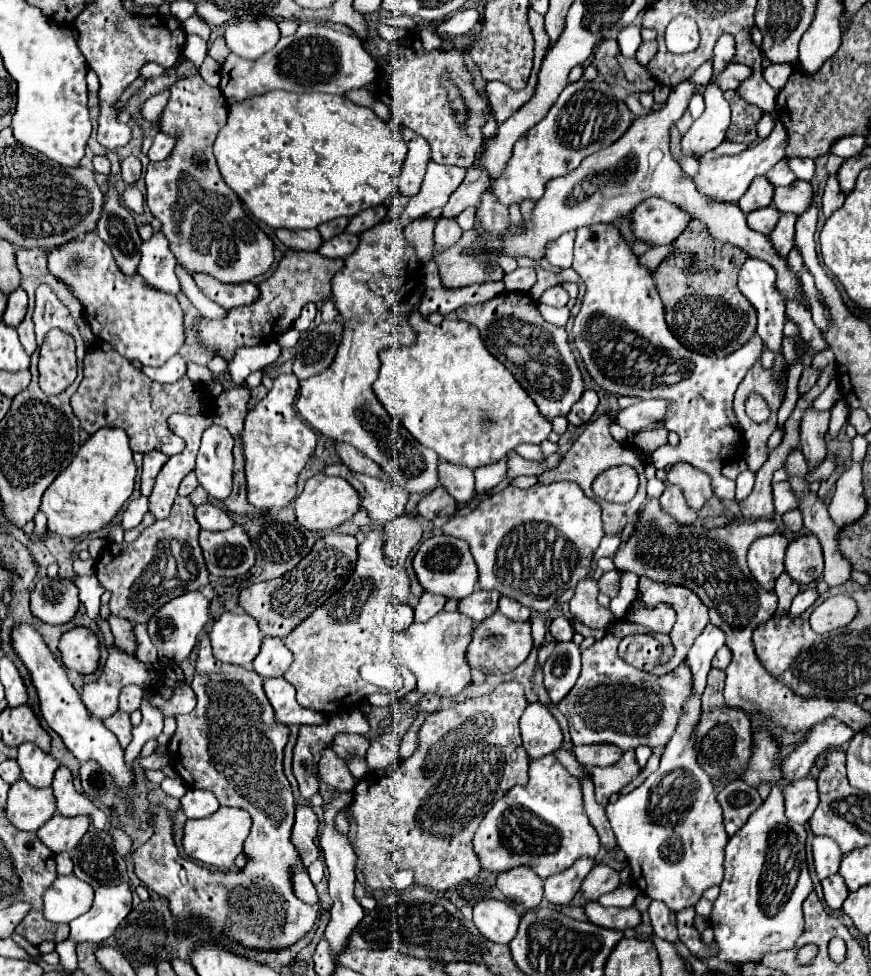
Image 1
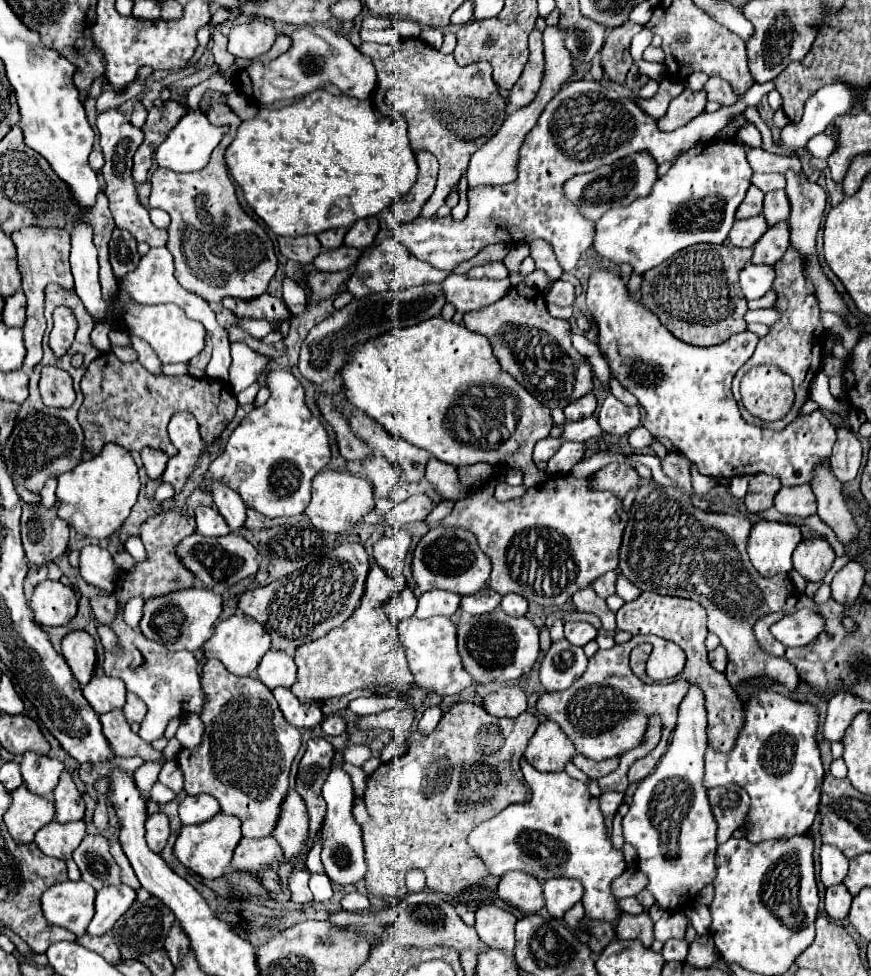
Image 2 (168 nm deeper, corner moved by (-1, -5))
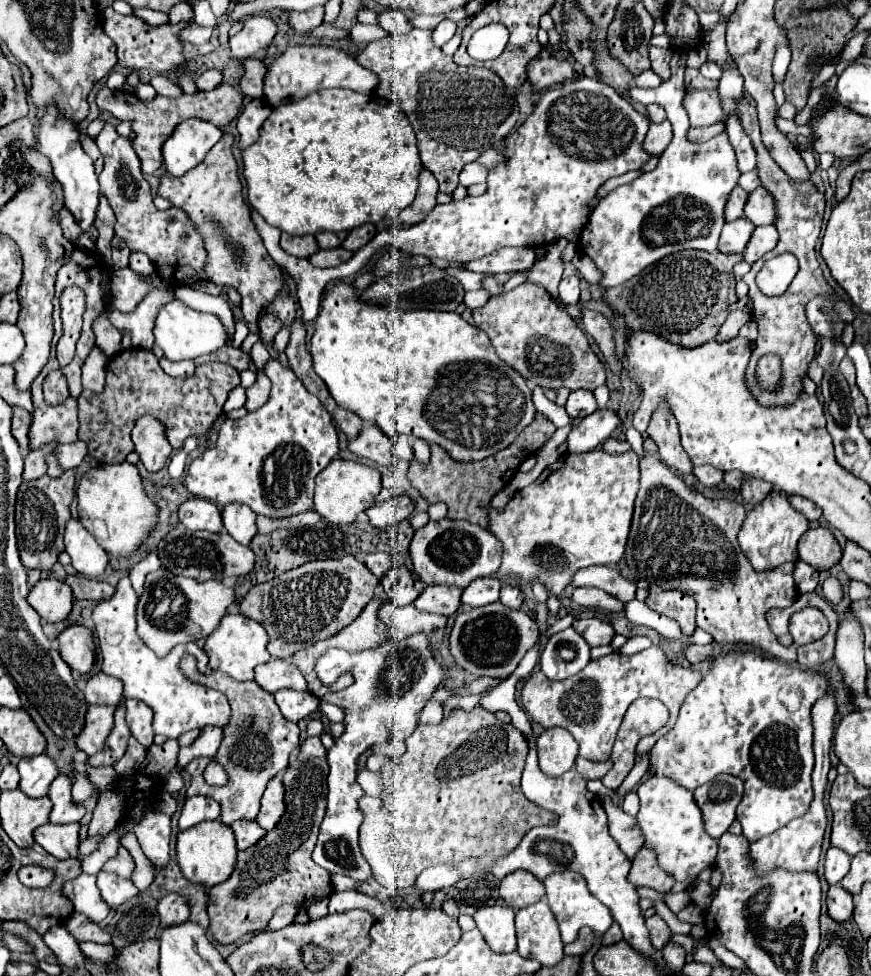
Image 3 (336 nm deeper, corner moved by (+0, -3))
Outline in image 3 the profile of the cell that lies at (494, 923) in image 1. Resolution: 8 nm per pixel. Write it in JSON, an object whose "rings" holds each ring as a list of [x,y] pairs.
{"rings":[[[480,907],[472,917],[482,937],[496,953],[510,953],[516,949],[514,911],[510,907]]]}

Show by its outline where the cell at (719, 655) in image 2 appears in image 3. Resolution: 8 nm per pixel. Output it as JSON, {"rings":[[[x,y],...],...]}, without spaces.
{"rings":[[[692,645],[684,653],[686,661],[692,663],[692,665],[696,665],[696,663],[700,663],[704,659],[710,659],[710,655],[712,655],[712,647],[710,645],[702,645],[702,647],[700,645]]]}

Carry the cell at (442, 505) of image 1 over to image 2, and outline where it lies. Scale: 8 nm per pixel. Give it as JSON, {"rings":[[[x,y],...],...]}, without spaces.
{"rings":[[[413,495],[409,499],[405,499],[403,503],[399,503],[393,511],[391,511],[391,519],[399,521],[399,523],[415,523],[415,521],[423,521],[431,511],[433,511],[433,501],[427,495]]]}

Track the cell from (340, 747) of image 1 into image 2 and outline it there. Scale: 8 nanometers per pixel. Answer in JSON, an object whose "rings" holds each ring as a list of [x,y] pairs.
{"rings":[[[331,715],[321,723],[321,729],[325,735],[343,735],[347,731],[347,721],[343,715]]]}

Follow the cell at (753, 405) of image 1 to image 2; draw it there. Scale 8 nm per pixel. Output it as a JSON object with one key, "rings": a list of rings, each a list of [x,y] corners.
{"rings":[[[755,367],[741,381],[745,409],[761,421],[779,421],[793,405],[791,379],[775,367]]]}

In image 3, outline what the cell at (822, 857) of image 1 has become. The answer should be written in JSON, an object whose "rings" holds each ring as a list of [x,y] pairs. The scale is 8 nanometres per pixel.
{"rings":[[[830,847],[826,853],[826,863],[824,863],[824,873],[830,885],[836,885],[842,881],[842,877],[848,873],[850,869],[850,855],[846,855],[844,851]]]}

